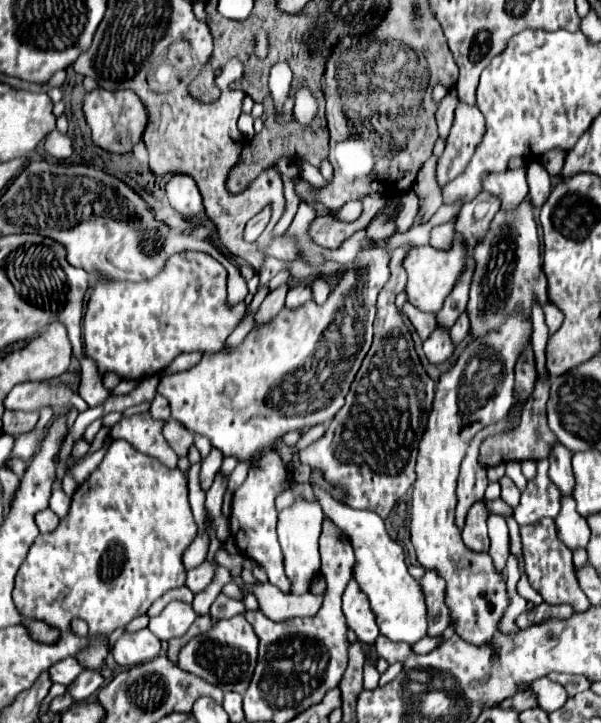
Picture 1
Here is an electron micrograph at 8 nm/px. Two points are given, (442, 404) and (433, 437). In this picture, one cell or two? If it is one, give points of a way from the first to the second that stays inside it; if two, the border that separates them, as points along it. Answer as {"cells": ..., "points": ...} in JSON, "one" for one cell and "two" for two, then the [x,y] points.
{"cells":"one","points":[[435,436]]}

